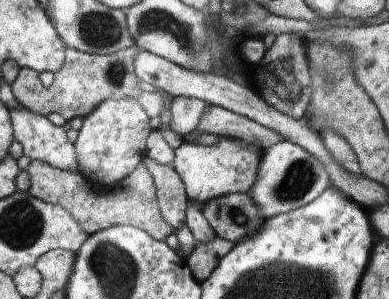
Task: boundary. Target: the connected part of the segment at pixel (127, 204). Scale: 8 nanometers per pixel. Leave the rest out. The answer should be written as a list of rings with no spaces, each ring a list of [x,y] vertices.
[[[33,161],[28,170],[32,176],[31,192],[48,203],[65,206],[92,235],[117,225],[141,227],[158,241],[165,241],[175,232],[160,213],[153,173],[145,162],[141,162],[129,178],[116,185],[103,185],[81,171],[65,170],[43,161]]]

